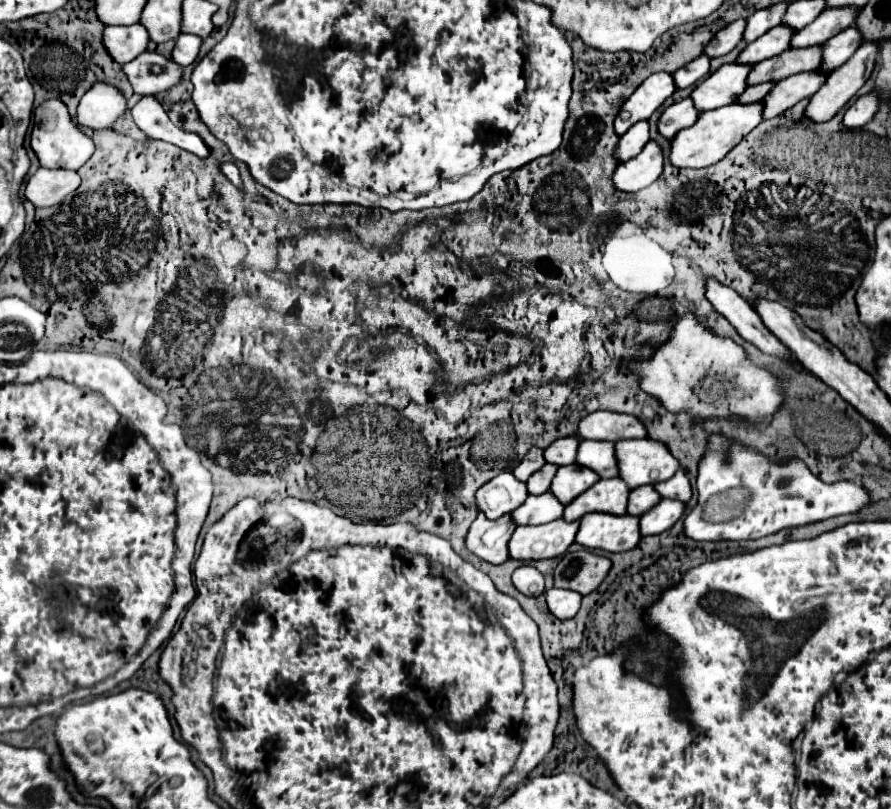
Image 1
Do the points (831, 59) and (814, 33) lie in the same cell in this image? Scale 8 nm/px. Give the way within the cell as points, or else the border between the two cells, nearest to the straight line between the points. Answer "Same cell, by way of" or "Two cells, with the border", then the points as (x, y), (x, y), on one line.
Two cells, with the border (822, 46), (828, 39), (837, 35), (840, 31), (855, 26)

